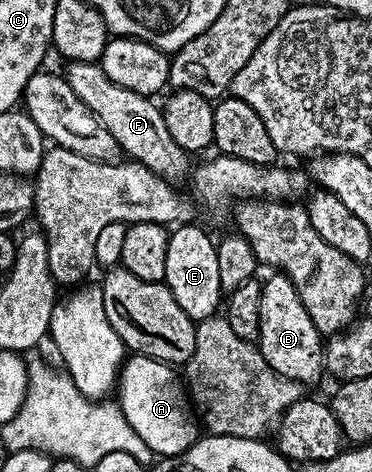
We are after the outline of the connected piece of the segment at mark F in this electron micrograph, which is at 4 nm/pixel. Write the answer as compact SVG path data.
M80 60L68 63L66 65L67 72L65 71L65 79L69 82L69 86L73 91L77 94L77 98L81 98L81 102L85 102L85 106L89 106L89 110L93 110L93 114L98 120L101 122L101 126L105 126L105 130L109 130L109 134L113 134L113 138L120 146L120 149L125 153L128 152L128 157L131 157L136 163L143 164L146 168L149 168L157 173L157 175L164 177L172 182L178 182L178 180L188 179L189 173L192 171L193 163L191 164L192 157L187 153L184 148L181 146L177 146L177 142L173 142L173 137L169 134L169 126L165 126L165 122L163 121L163 110L160 105L156 103L154 99L150 96L142 96L141 94L137 94L133 90L127 90L125 86L117 86L117 82L113 82L110 80L105 74L105 70L99 67L98 63L91 62L81 62Z

